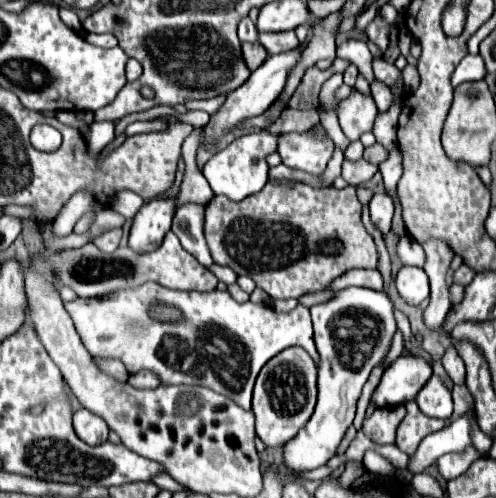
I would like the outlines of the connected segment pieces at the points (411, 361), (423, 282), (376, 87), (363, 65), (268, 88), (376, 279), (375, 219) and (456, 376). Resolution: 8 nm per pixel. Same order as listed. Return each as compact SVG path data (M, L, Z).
M400 356L390 368L384 370L378 388L372 392L370 402L376 408L406 404L416 398L422 386L430 380L432 366L420 356Z
M402 266L400 268L400 272L396 274L396 288L398 288L400 296L408 304L414 304L414 306L418 306L430 294L428 276L422 268L416 268L416 266Z
M374 80L370 84L370 92L372 92L372 98L374 98L374 102L376 102L376 106L378 106L380 112L384 112L384 110L390 108L390 104L392 104L392 90L384 82Z
M360 38L344 40L340 46L336 46L336 56L356 64L358 70L366 76L368 82L374 80L374 74L372 74L372 54L370 54L370 50L368 50L364 40L360 40Z
M294 48L294 50L282 52L282 54L268 56L268 60L266 60L260 68L256 68L256 72L252 72L250 78L248 78L238 90L234 90L234 92L228 94L224 106L222 106L216 114L212 114L208 126L204 128L204 132L206 132L206 142L212 144L212 142L218 140L224 132L228 132L228 130L232 130L236 124L240 124L244 118L260 116L264 110L268 110L268 108L274 104L274 100L282 94L282 90L284 90L284 86L286 86L286 80L288 80L288 74L290 74L290 70L300 62L300 58L302 58L302 50L300 50L300 48Z
M350 270L344 276L336 278L328 290L344 290L348 286L362 286L362 288L372 288L372 290L382 290L384 280L378 270Z
M374 194L374 198L370 200L370 220L372 224L386 236L390 232L390 222L392 222L392 214L394 214L394 204L388 198L388 194Z
M450 348L444 358L442 358L442 364L448 372L448 376L452 378L454 384L464 384L464 376L466 376L466 370L464 370L464 362L462 358L458 356L458 352L454 348Z

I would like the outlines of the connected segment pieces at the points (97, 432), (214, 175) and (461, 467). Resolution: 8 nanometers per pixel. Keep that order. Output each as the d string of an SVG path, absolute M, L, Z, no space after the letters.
M80 408L74 414L74 432L80 440L84 440L86 444L92 444L92 446L98 446L108 440L106 422L100 416L88 412L86 408Z
M264 130L250 132L250 134L236 138L230 146L226 146L218 154L214 154L202 168L212 192L222 194L234 202L260 192L264 188L264 184L268 182L268 164L264 158L266 158L266 154L276 152L276 140L278 140L278 136L268 134Z
M468 448L468 452L458 452L458 454L444 454L442 458L438 458L438 468L440 468L440 474L446 478L446 480L452 480L452 478L458 478L460 474L464 474L470 464L480 456L480 452L476 448Z

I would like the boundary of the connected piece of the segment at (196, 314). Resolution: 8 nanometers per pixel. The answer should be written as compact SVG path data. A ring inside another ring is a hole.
M146 282L140 288L126 288L120 292L110 292L108 296L100 298L76 298L64 304L66 312L70 314L76 332L80 334L86 350L92 356L102 358L120 358L130 374L140 370L150 370L160 378L160 384L190 384L190 386L206 386L222 396L228 396L240 408L250 410L252 388L260 368L274 358L278 352L290 346L302 346L312 360L318 364L318 352L312 338L312 320L308 308L298 304L290 312L276 312L272 306L254 304L254 302L236 302L228 292L212 290L212 292L180 292L168 290L156 282ZM152 302L166 302L176 306L184 312L184 320L170 324L170 322L156 322L148 316L148 306Z

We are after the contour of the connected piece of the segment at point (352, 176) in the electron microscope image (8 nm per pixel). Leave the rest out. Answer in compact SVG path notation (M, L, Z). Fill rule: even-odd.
M344 160L344 164L342 164L342 178L350 186L362 186L362 184L366 184L376 172L378 172L378 166L366 162L366 160L358 160L358 162Z

